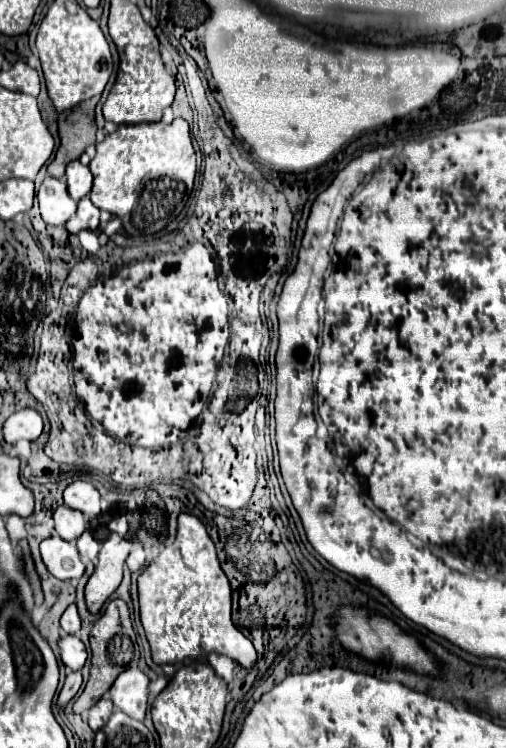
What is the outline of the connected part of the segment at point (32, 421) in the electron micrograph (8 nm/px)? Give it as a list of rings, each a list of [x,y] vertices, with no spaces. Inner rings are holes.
[[[23,408],[15,414],[11,414],[3,424],[3,436],[9,444],[15,444],[19,440],[37,440],[43,430],[41,414],[33,408]]]

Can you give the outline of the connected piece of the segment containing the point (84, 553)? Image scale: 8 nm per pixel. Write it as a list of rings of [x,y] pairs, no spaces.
[[[87,529],[79,536],[76,546],[82,560],[85,561],[87,566],[85,573],[78,580],[77,592],[79,586],[83,586],[83,590],[85,589],[87,581],[94,571],[98,562],[98,553],[101,548],[101,543],[94,537],[92,531]]]

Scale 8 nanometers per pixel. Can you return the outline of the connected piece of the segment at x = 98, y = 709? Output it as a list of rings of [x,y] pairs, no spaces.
[[[103,696],[91,710],[89,710],[89,726],[93,732],[101,730],[107,722],[109,722],[109,716],[113,712],[113,702],[109,700],[109,696]]]

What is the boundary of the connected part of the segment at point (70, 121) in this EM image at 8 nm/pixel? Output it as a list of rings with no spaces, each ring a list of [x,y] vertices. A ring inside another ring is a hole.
[[[81,102],[73,110],[61,112],[59,122],[59,138],[61,146],[57,148],[57,154],[53,162],[47,166],[47,172],[55,178],[65,176],[65,166],[71,160],[77,160],[89,144],[95,144],[95,104],[93,102]]]

